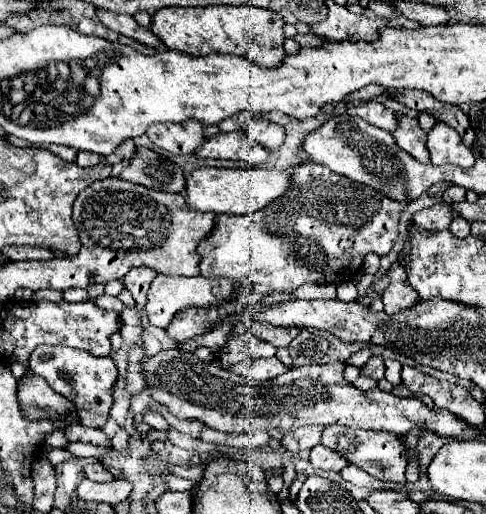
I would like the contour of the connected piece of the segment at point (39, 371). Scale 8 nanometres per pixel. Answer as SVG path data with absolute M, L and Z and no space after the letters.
M37 346L29 358L29 366L37 376L47 380L53 392L59 392L75 404L83 426L101 428L107 422L113 406L113 386L119 378L119 370L109 356L97 358L85 350L73 350L67 346Z

